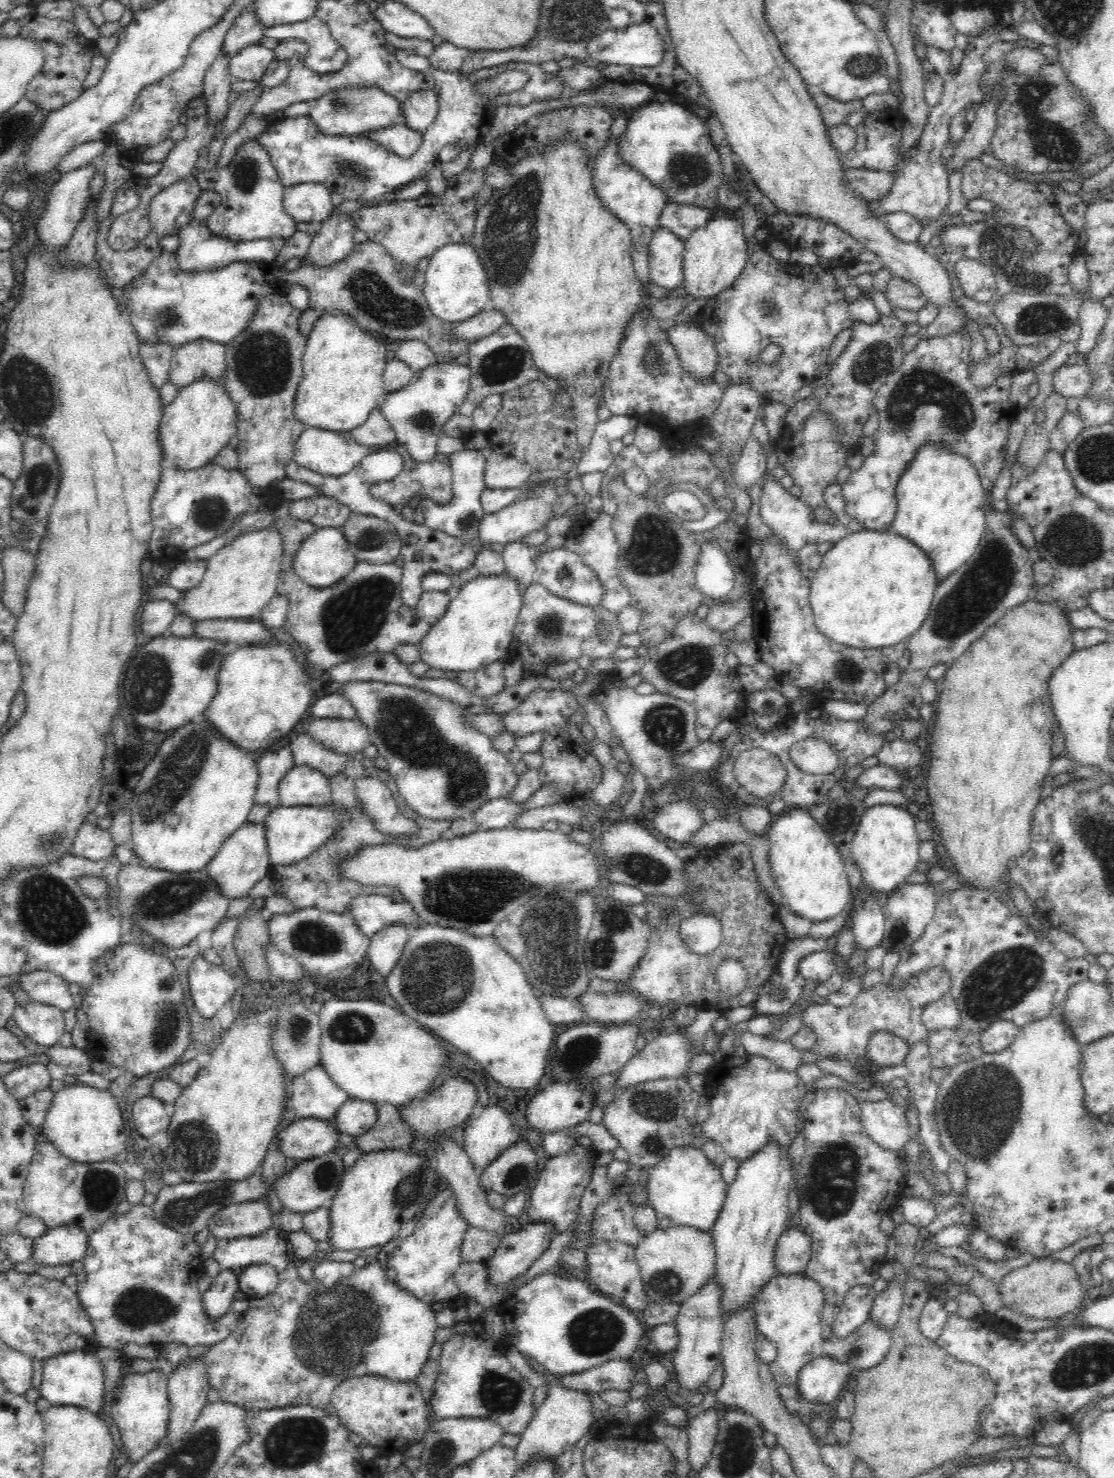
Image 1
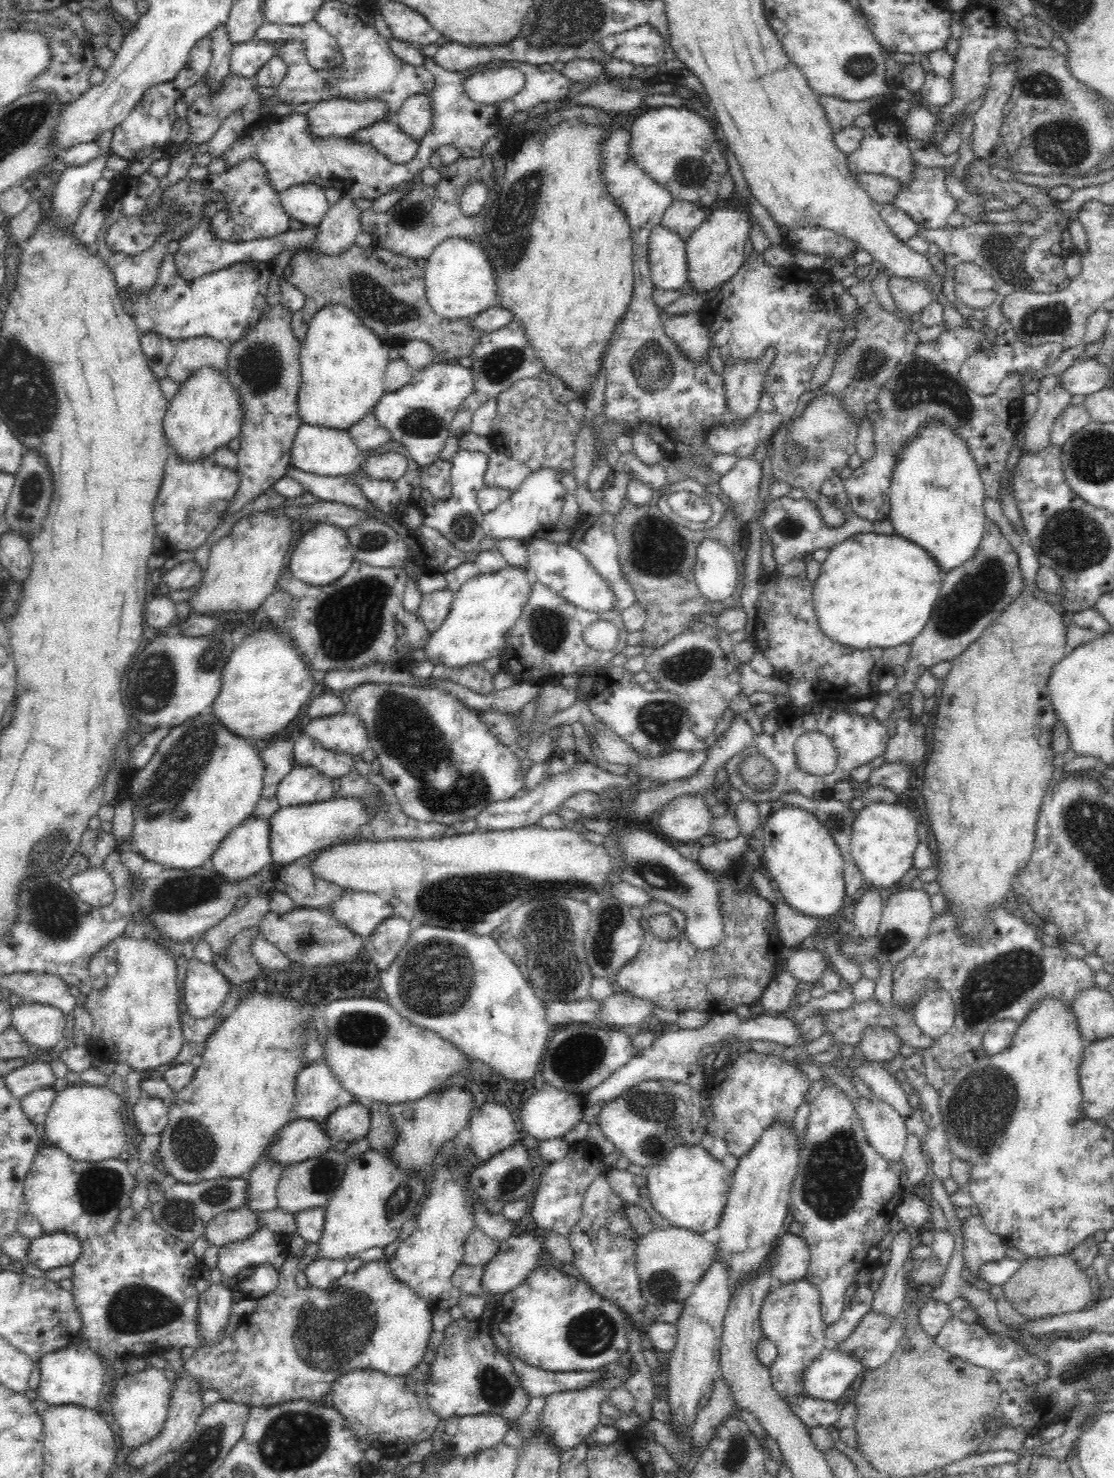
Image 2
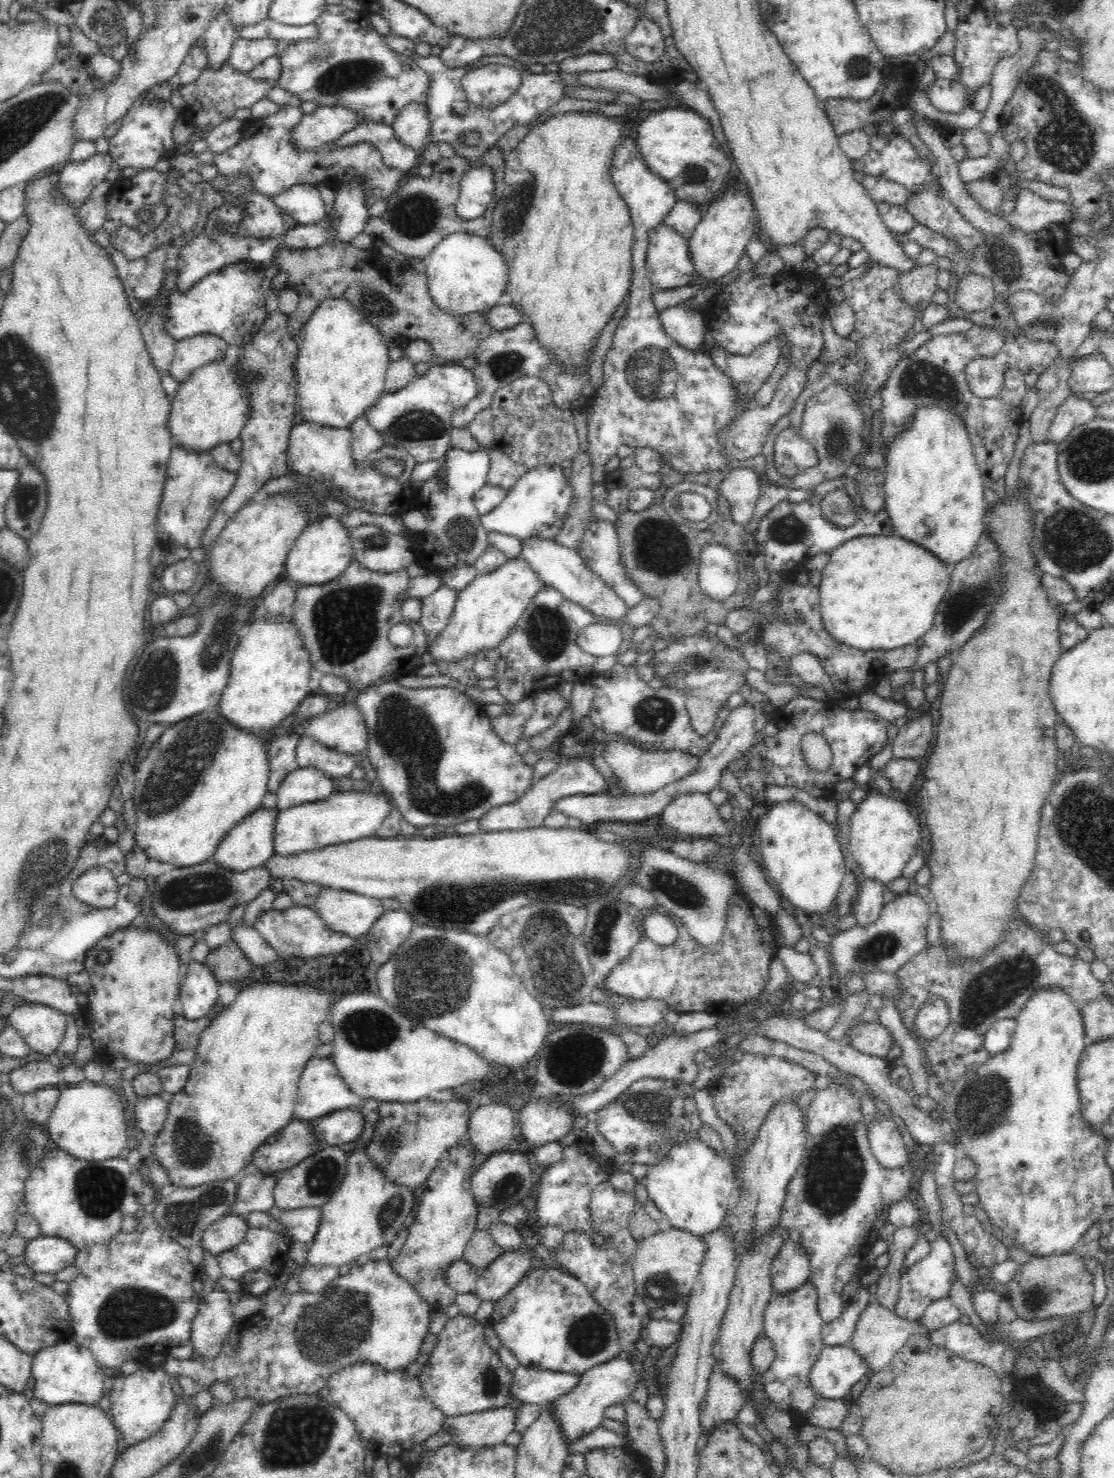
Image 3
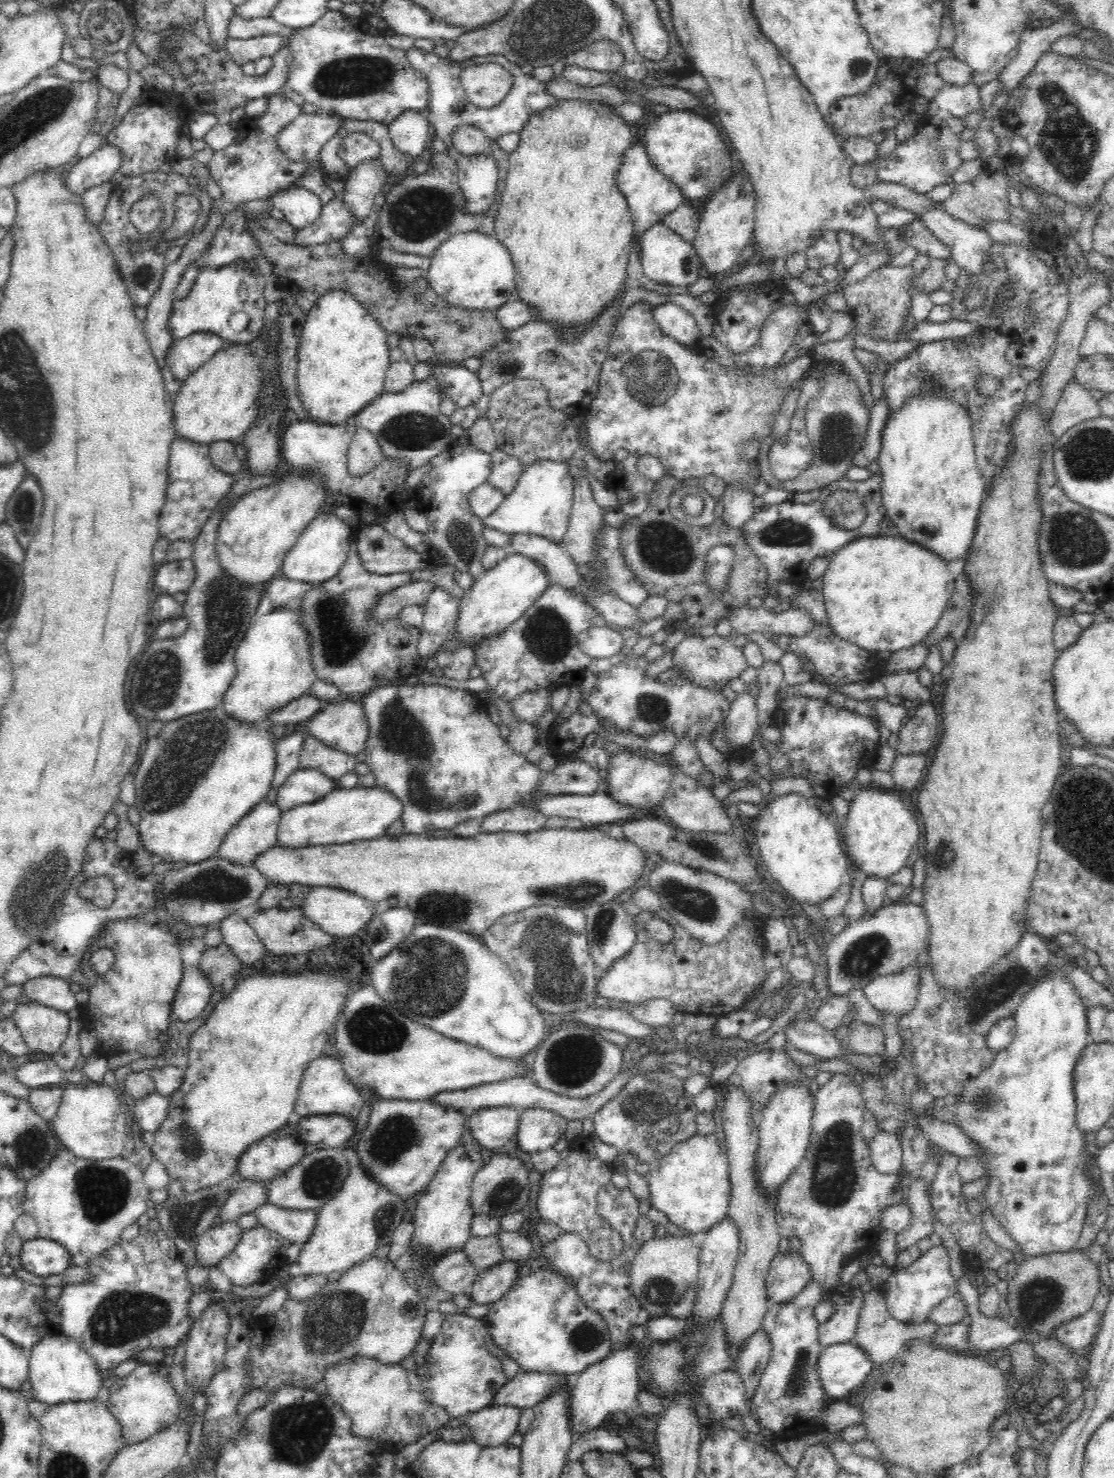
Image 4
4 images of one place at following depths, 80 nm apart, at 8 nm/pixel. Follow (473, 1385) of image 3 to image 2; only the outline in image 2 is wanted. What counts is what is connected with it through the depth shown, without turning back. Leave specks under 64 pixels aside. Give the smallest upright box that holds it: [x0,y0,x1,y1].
[424,1317,528,1429]

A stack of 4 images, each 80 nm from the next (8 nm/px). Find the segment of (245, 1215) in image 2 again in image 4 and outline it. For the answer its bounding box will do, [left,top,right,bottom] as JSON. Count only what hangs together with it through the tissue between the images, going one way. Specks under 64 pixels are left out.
[194,1221,242,1269]

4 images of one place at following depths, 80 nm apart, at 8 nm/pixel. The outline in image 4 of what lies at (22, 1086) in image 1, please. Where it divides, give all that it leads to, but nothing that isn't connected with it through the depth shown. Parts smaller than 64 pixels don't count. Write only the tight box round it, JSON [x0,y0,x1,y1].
[12,1059,64,1090]

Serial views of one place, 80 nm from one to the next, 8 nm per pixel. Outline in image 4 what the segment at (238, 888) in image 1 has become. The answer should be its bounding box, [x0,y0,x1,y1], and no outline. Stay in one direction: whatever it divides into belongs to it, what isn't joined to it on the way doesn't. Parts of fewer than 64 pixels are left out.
[216,797,282,865]

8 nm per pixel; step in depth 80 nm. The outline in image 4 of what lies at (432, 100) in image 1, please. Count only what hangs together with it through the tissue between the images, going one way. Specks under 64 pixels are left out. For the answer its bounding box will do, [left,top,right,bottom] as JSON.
[386,112,429,160]

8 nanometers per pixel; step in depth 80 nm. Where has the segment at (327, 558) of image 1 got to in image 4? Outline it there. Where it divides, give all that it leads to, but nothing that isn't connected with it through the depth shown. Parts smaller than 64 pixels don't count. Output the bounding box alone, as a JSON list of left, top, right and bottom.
[278,512,354,586]

